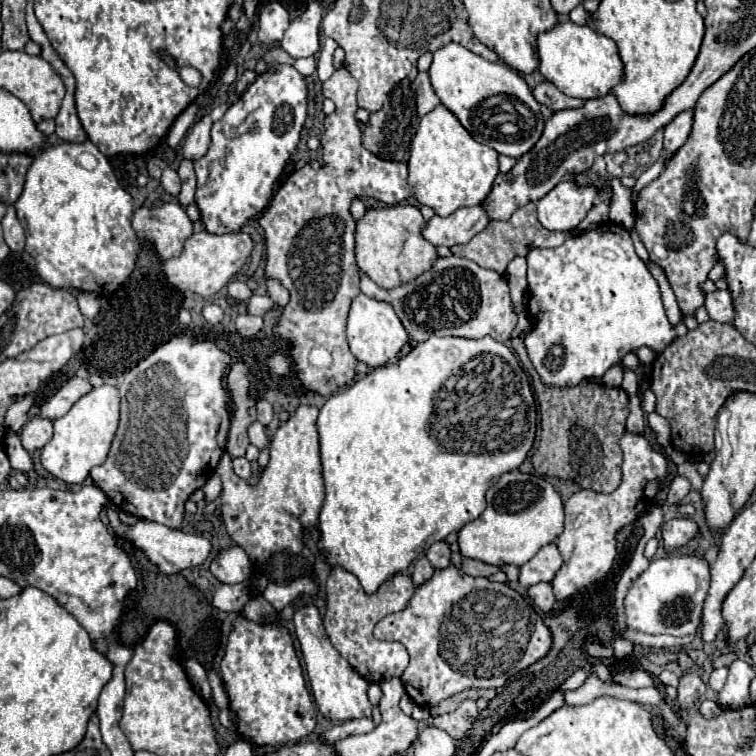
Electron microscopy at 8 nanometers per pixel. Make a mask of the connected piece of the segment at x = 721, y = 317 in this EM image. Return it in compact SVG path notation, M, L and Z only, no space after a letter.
M715 291L709 293L705 299L705 309L709 317L717 323L733 323L733 305L729 291Z

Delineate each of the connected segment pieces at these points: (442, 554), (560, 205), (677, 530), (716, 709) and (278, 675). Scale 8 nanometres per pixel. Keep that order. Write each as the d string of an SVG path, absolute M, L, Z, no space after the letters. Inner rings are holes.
M445 541L433 543L425 555L435 569L445 569L451 565L451 551L449 551L449 545Z
M559 183L537 201L539 221L545 229L551 231L571 231L585 219L597 195L599 191L595 187Z
M679 517L663 523L663 545L667 553L673 553L679 547L685 547L691 539L699 537L699 525L689 517Z
M705 699L705 701L701 703L699 711L701 711L701 715L703 715L705 719L713 719L713 717L719 717L719 715L723 713L721 705L719 705L717 701L711 701L711 699Z
M237 615L237 619L233 621L233 631L227 637L225 655L221 659L221 677L229 697L229 709L235 713L235 731L253 745L285 745L289 741L299 741L307 737L315 729L315 707L305 687L301 663L295 655L293 639L287 627L271 621L255 623L243 615Z

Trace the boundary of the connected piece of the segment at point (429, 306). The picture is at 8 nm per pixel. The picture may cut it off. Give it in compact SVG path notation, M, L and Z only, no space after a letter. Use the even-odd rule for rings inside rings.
M457 255L435 259L429 271L415 277L411 281L411 299L403 299L403 287L383 289L367 279L367 275L361 275L361 293L371 299L389 303L413 341L427 341L431 335L451 335L465 339L481 339L491 335L493 339L507 343L511 331L517 325L517 315L511 307L505 277Z

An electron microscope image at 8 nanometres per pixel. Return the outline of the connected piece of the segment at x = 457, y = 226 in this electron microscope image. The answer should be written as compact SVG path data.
M479 205L463 207L449 217L433 215L421 229L421 235L433 245L453 247L459 243L469 243L479 231L487 227L487 223L487 213Z

